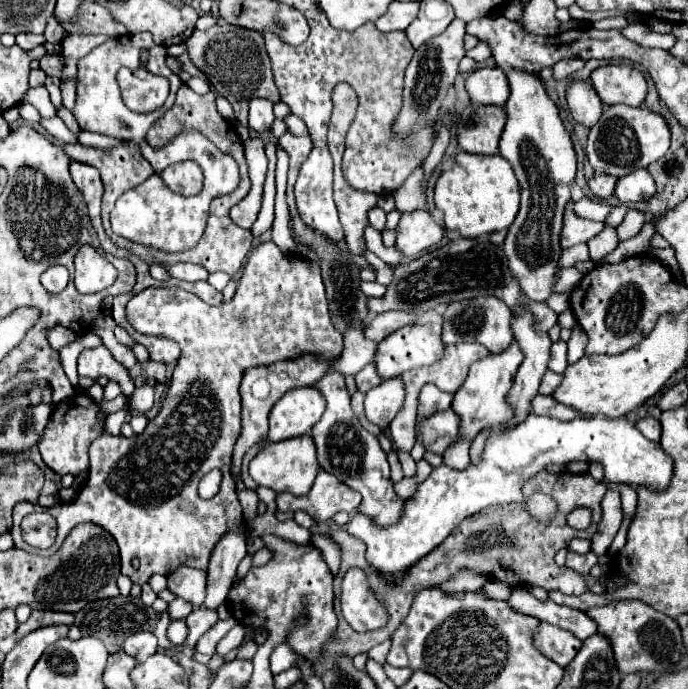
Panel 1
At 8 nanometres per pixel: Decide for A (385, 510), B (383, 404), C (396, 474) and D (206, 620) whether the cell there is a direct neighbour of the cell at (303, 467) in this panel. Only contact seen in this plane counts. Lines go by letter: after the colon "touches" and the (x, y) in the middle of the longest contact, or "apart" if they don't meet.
A: touches (315, 451)
B: apart
C: apart
D: apart

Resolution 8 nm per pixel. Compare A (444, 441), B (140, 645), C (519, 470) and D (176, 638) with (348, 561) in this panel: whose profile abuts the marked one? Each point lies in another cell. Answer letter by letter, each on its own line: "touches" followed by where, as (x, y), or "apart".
A: apart
B: apart
C: touches (364, 544)
D: apart

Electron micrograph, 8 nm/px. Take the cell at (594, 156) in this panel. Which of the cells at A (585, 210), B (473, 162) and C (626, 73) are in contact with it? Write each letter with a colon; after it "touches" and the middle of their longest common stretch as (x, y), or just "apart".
A: apart
B: apart
C: touches (624, 104)

